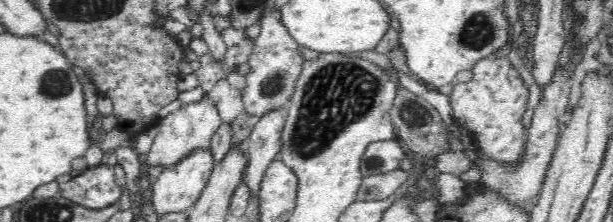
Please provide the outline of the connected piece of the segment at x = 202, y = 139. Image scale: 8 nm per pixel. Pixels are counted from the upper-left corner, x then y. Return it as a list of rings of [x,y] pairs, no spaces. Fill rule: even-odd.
[[[206,95],[199,102],[182,104],[168,116],[158,118],[155,122],[156,133],[152,138],[151,147],[141,155],[144,168],[155,166],[167,170],[197,151],[208,150],[211,137],[221,123],[215,107]]]

